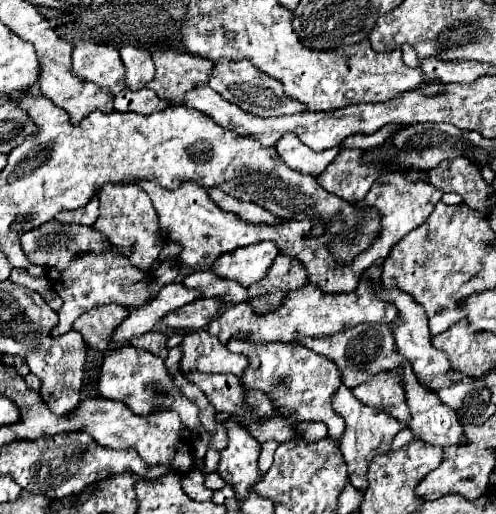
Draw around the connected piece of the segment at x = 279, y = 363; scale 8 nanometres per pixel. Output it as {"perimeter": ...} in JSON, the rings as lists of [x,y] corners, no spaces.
{"perimeter":[[[232,337],[226,347],[234,353],[244,353],[250,361],[248,369],[242,375],[242,383],[246,389],[260,389],[268,393],[268,397],[276,397],[284,409],[292,409],[300,421],[322,421],[328,427],[330,439],[340,439],[340,433],[344,431],[344,421],[340,415],[332,409],[332,395],[338,391],[342,377],[340,369],[328,361],[326,357],[320,357],[318,353],[312,353],[304,345],[292,345],[282,341],[272,343],[250,343],[244,339]]]}

